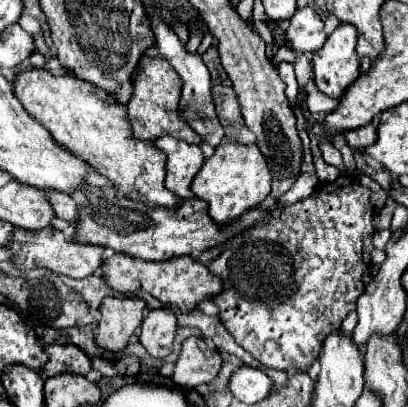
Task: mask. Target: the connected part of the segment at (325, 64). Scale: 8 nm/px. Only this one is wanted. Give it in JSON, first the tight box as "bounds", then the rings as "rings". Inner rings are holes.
{"bounds":[312,25,360,99],"rings":[[[340,25],[326,43],[314,51],[312,57],[316,87],[338,99],[350,83],[360,75],[360,59],[356,53],[356,29],[352,25]]]}

